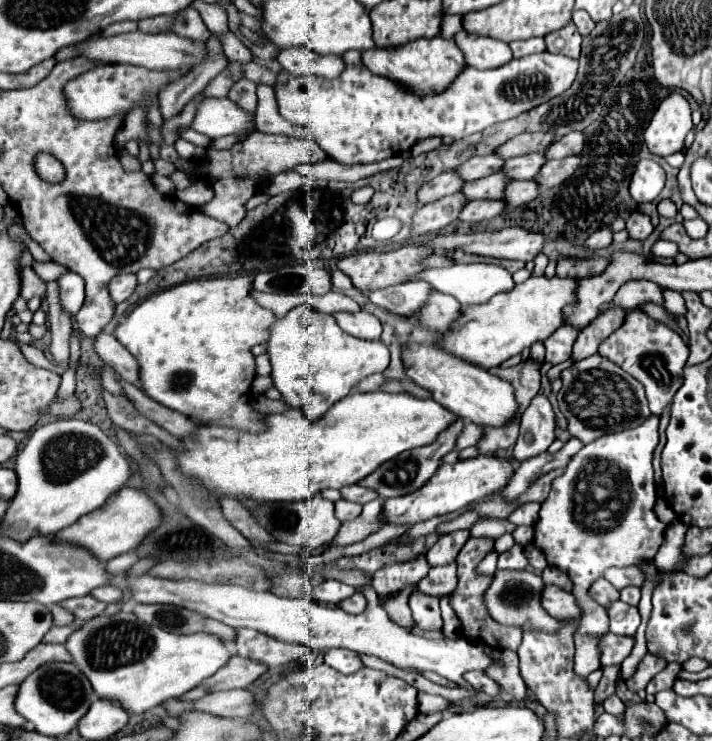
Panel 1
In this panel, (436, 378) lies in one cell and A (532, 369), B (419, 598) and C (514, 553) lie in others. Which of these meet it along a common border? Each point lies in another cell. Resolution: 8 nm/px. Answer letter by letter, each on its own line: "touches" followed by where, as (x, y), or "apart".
A: touches (509, 383)
B: apart
C: apart

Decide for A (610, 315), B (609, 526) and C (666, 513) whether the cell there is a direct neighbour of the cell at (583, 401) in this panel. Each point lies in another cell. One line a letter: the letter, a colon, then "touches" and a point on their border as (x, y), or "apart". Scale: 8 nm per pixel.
A: touches (585, 357)
B: touches (620, 429)
C: apart

